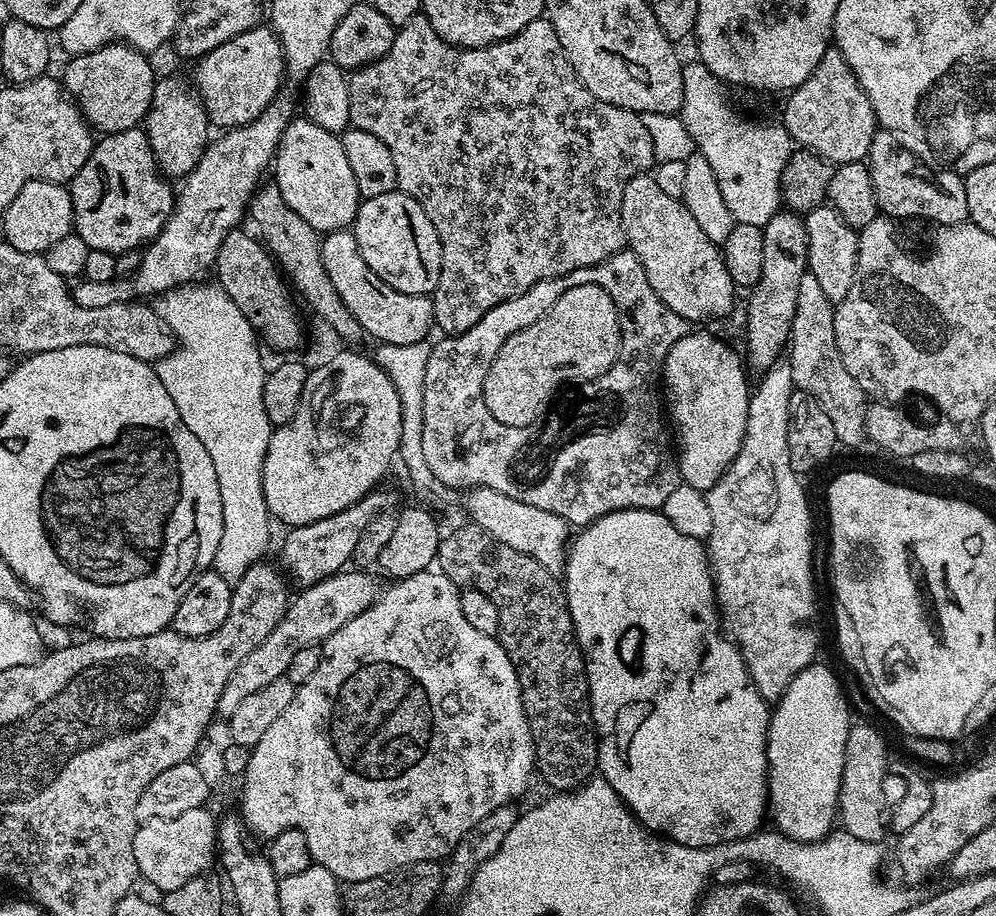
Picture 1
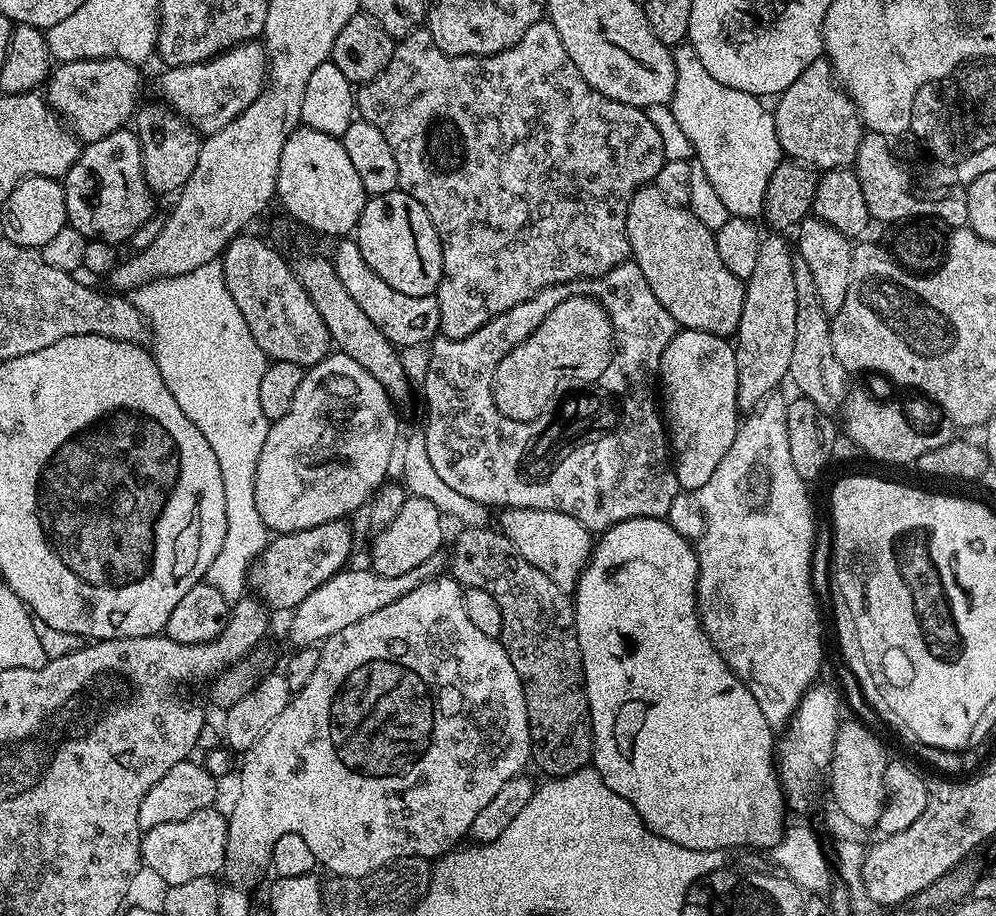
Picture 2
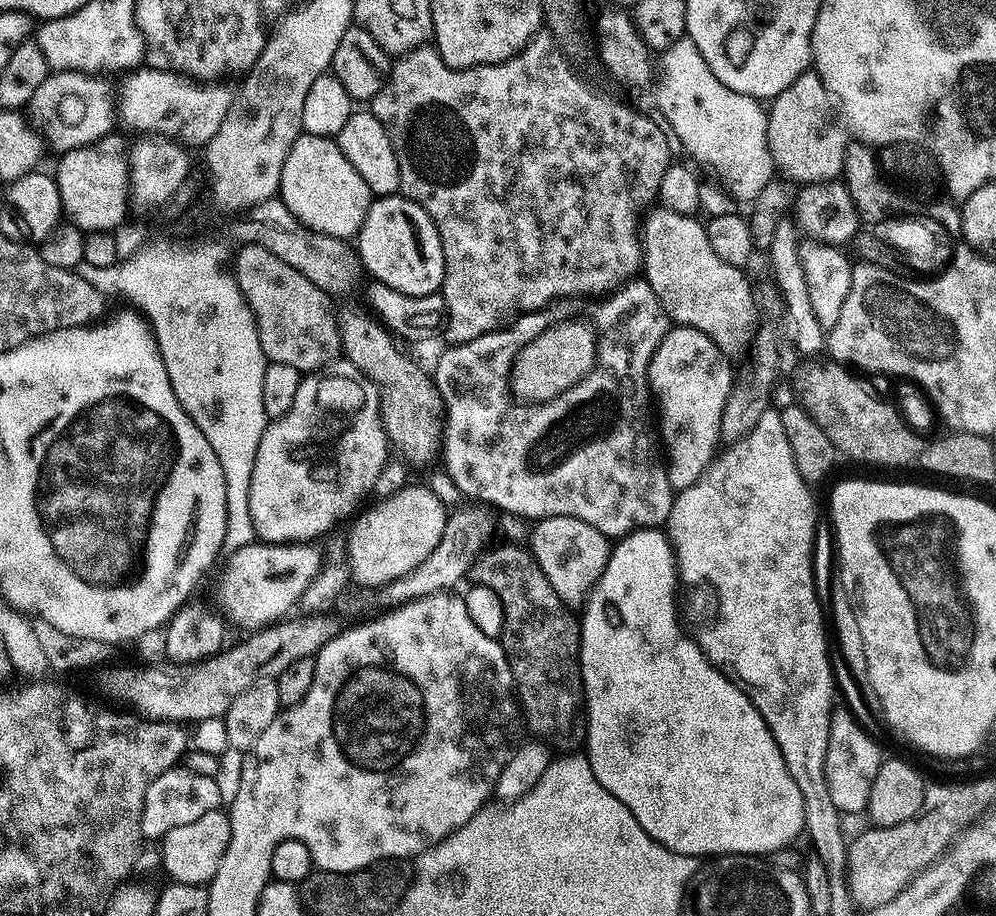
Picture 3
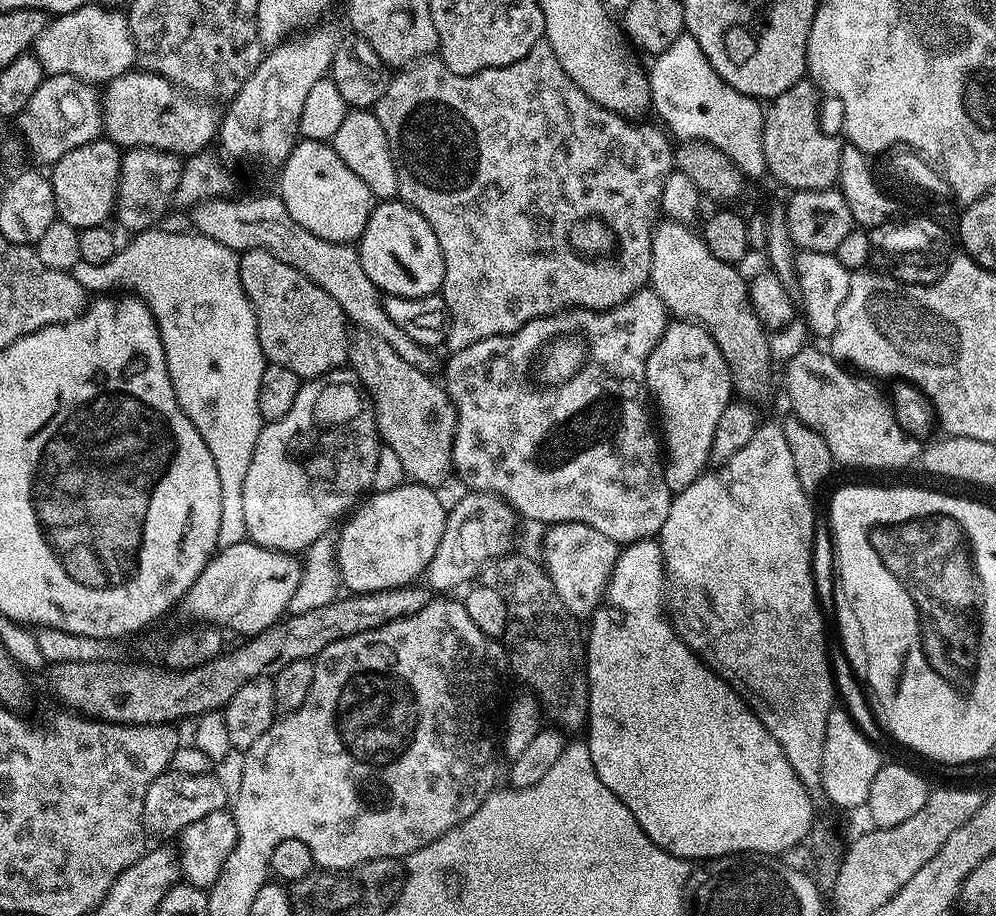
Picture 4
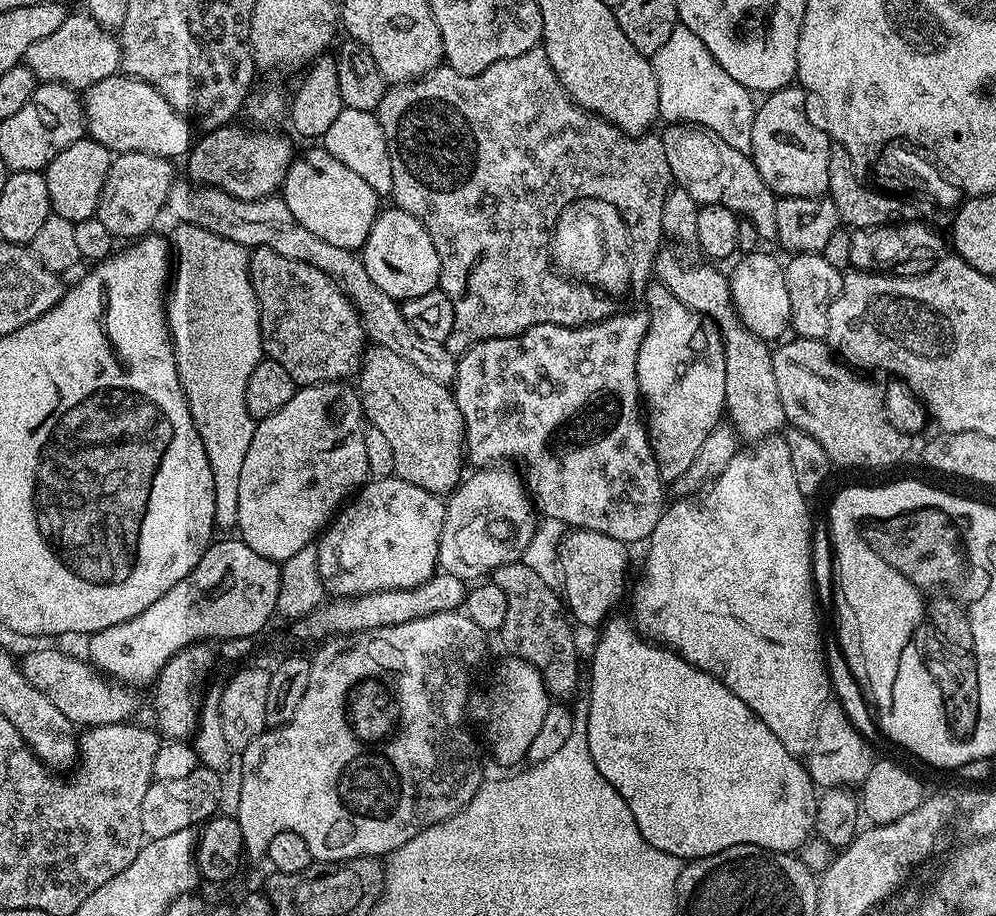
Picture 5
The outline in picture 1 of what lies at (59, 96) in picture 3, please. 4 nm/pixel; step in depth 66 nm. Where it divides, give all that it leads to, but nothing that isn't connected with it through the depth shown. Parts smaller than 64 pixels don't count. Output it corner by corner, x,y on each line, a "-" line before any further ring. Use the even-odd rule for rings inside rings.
107,44
104,48
99,48
93,52
87,52
81,56
73,56
67,62
62,75
62,83
65,92
77,106
80,107
81,114
88,121
89,125
97,133
107,134
110,132
121,132
137,127
148,115
150,102
154,94
154,86
158,79
158,72
152,69
152,64
147,55
130,48
126,44

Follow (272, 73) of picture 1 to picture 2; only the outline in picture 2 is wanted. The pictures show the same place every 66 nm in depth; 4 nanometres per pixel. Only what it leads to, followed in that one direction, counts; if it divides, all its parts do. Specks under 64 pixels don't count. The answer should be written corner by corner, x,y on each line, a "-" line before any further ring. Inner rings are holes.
260,42
239,44
220,55
197,64
177,68
165,67
160,76
163,103
183,116
197,132
213,136
222,126
230,126
264,89
268,75
268,53

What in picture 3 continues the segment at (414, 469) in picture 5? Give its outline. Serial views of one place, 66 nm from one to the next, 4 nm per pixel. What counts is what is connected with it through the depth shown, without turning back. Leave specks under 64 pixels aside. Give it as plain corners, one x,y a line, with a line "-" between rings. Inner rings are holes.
344,304
335,309
343,359
349,360
363,376
376,384
389,445
395,451
397,448
405,456
405,461
428,460
435,452
437,455
442,440
443,405
433,377
429,373
427,376
410,357
404,356
392,333
361,308
356,304

